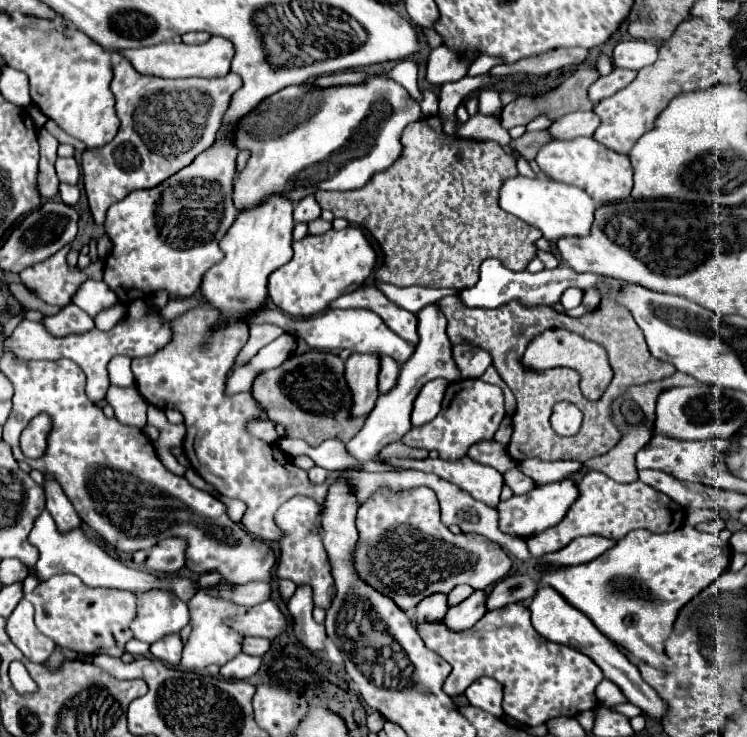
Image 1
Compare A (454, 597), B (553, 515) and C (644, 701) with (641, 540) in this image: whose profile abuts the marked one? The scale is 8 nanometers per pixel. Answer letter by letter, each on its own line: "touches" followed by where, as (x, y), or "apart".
A: apart
B: apart
C: touches (581, 611)

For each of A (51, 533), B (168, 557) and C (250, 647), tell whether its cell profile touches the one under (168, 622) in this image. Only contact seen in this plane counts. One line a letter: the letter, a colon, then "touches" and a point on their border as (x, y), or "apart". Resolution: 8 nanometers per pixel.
A: touches (164, 589)
B: apart
C: apart

